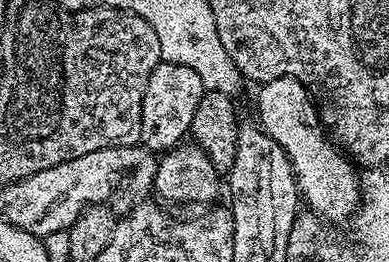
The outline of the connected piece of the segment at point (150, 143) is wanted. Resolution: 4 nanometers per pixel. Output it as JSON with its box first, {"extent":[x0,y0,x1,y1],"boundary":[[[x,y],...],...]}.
{"extent":[140,60,206,152],"boundary":[[[162,60],[151,72],[143,92],[140,145],[150,152],[172,150],[178,145],[184,139],[181,137],[189,134],[191,120],[195,120],[195,108],[199,108],[199,100],[206,89],[193,69]]]}

